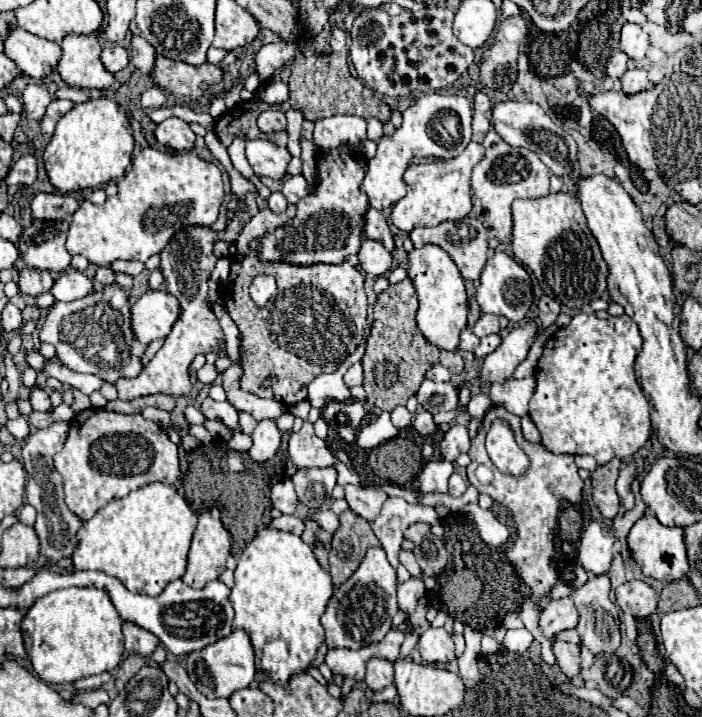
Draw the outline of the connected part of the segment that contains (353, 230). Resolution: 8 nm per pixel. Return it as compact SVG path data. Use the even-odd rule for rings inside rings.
M335 147L329 151L319 151L315 157L315 167L317 167L317 181L315 181L311 193L297 203L295 217L287 225L259 237L259 255L257 257L261 263L283 261L289 265L303 265L303 267L317 265L317 263L341 265L343 261L347 261L349 255L359 253L359 247L365 239L363 237L365 213L369 211L369 199L361 191L361 183L367 173L367 159L361 153L357 155L349 147Z

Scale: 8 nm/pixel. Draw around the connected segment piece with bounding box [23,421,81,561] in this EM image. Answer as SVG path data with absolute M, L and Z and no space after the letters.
M55 421L45 429L37 429L29 433L25 447L23 447L23 465L27 471L27 503L31 503L37 509L37 521L35 521L35 533L41 541L41 555L59 561L71 557L75 549L75 533L81 527L81 521L69 513L63 501L63 485L61 485L61 475L53 469L53 455L63 449L63 443L69 433L69 423L65 421Z

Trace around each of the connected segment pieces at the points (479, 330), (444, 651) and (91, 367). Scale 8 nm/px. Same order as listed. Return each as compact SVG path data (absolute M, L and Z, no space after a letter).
M483 313L481 319L479 319L479 321L475 323L475 327L473 327L473 333L475 333L477 337L485 337L485 335L491 335L491 333L501 333L497 315Z
M429 627L419 637L419 653L427 663L449 663L455 659L453 637L445 629Z
M105 285L101 291L93 291L81 299L61 303L55 301L53 307L49 307L49 313L45 317L45 323L39 329L39 341L51 343L57 349L57 359L69 367L75 373L91 373L103 379L105 383L115 383L117 379L131 379L137 377L143 371L143 353L149 345L139 343L131 329L131 297L125 289L117 285Z

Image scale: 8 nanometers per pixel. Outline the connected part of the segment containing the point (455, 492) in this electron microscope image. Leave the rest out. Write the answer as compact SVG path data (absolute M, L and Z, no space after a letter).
M453 473L449 477L449 495L451 497L461 497L465 493L465 489L467 489L467 481L459 473Z

